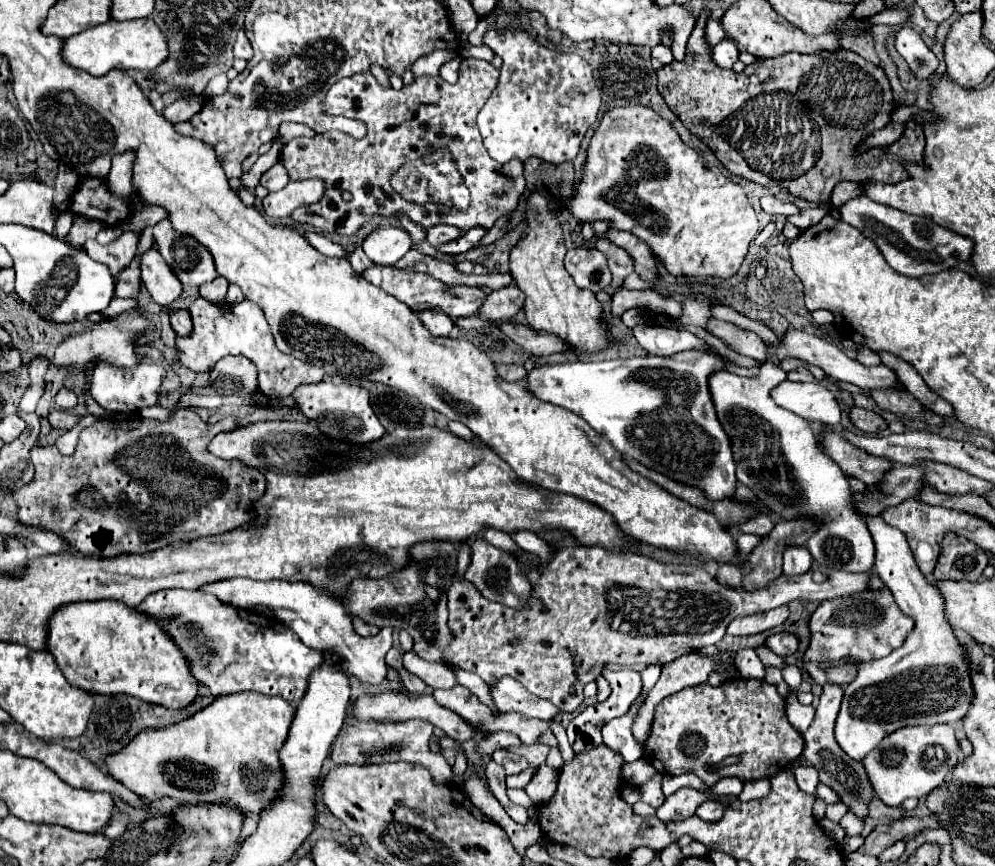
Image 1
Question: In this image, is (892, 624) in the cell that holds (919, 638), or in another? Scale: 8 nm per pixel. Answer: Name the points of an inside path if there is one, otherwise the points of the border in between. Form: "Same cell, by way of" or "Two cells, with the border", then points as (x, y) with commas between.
Two cells, with the border (875, 660), (887, 657), (898, 647), (901, 647), (915, 625), (914, 619), (908, 617), (898, 607), (894, 595), (885, 586)

